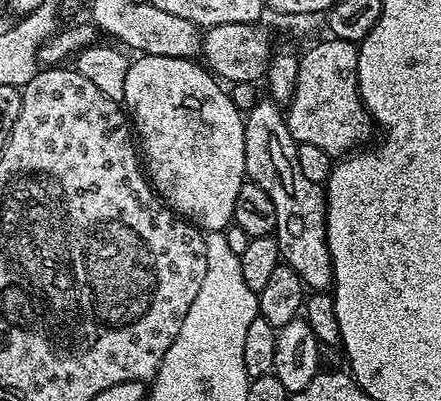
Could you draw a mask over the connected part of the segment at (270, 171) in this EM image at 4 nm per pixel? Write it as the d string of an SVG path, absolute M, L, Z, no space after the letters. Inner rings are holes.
M268 98L258 99L257 105L245 116L246 177L267 190L267 198L275 202L275 235L282 261L299 274L306 289L324 292L333 283L325 233L325 189L312 184L303 170L299 170L297 146L285 124L285 112Z

